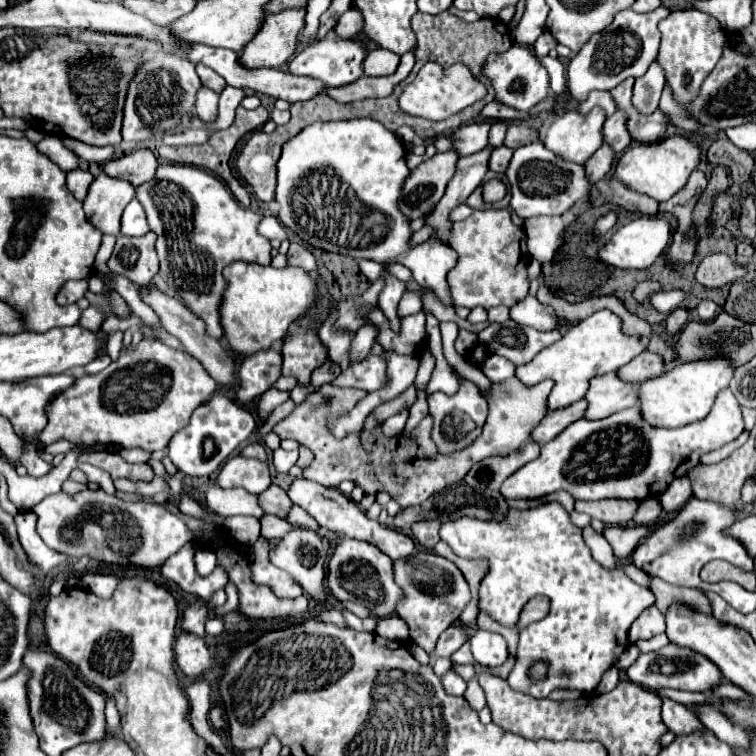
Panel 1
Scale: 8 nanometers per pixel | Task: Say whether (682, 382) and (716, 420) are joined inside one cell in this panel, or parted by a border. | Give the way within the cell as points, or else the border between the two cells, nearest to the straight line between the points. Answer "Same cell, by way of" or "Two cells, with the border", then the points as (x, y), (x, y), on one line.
Two cells, with the border (638, 405), (640, 407), (640, 414), (644, 418), (645, 423), (649, 424), (649, 427), (676, 429), (705, 418), (714, 405), (717, 393), (728, 387)

